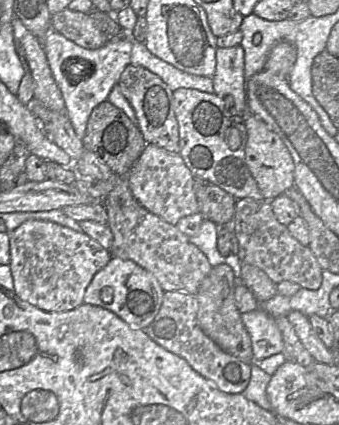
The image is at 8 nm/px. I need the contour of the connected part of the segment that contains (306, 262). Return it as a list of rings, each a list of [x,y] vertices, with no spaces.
[[[238,199],[232,228],[238,241],[237,257],[246,263],[261,269],[276,284],[291,281],[302,288],[316,290],[322,284],[323,269],[318,264],[308,246],[303,246],[275,217],[271,200]]]

